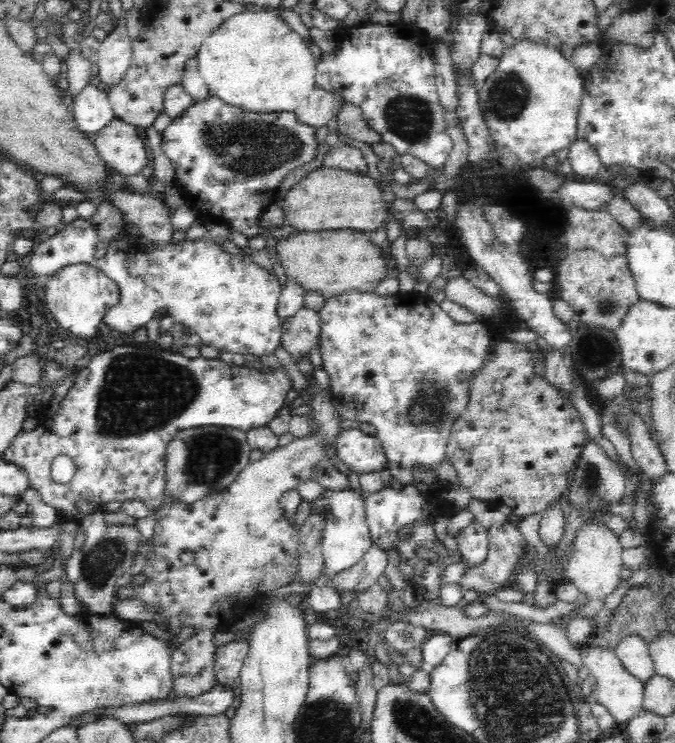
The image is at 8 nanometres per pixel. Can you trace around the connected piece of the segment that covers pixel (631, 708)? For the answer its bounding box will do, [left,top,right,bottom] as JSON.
[580,644,645,724]

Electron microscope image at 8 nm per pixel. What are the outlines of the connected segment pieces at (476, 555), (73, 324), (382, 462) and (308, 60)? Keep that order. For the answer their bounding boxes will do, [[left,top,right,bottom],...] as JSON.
[[455,520,489,571],[45,264,122,340],[335,426,390,475],[196,10,317,113]]

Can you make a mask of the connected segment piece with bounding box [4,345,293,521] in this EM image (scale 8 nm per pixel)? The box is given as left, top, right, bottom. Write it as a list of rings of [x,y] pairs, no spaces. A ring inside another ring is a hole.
[[[116,346],[111,351],[104,351],[100,355],[94,355],[88,365],[76,372],[74,378],[74,384],[69,389],[66,398],[61,403],[61,407],[55,417],[53,417],[49,423],[41,424],[32,431],[20,431],[15,441],[12,442],[12,446],[4,453],[5,460],[18,466],[25,466],[28,474],[30,475],[30,486],[39,490],[43,501],[57,507],[62,510],[62,519],[67,521],[83,520],[85,516],[92,514],[100,509],[100,506],[108,504],[113,500],[118,502],[124,502],[134,497],[138,497],[149,506],[152,513],[158,508],[158,504],[162,502],[162,492],[165,487],[165,448],[166,443],[170,442],[170,439],[176,432],[184,430],[186,428],[194,428],[198,426],[222,426],[236,430],[243,430],[248,432],[260,427],[268,427],[268,424],[276,418],[276,415],[282,408],[289,406],[286,403],[286,396],[290,389],[293,388],[290,382],[290,376],[286,374],[283,366],[278,368],[263,367],[262,369],[251,369],[242,366],[236,366],[214,358],[207,359],[205,357],[188,358],[180,354],[172,353],[168,349],[154,350],[154,346]],[[68,455],[75,466],[74,476],[70,482],[56,482],[52,478],[52,463],[53,458],[56,456]]]

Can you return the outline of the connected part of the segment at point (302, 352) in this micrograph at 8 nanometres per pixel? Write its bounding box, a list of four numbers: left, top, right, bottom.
[281,308,322,366]

